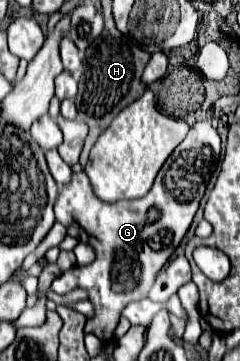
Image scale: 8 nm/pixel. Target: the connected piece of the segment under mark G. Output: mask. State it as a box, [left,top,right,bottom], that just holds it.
[52,120,220,342]

